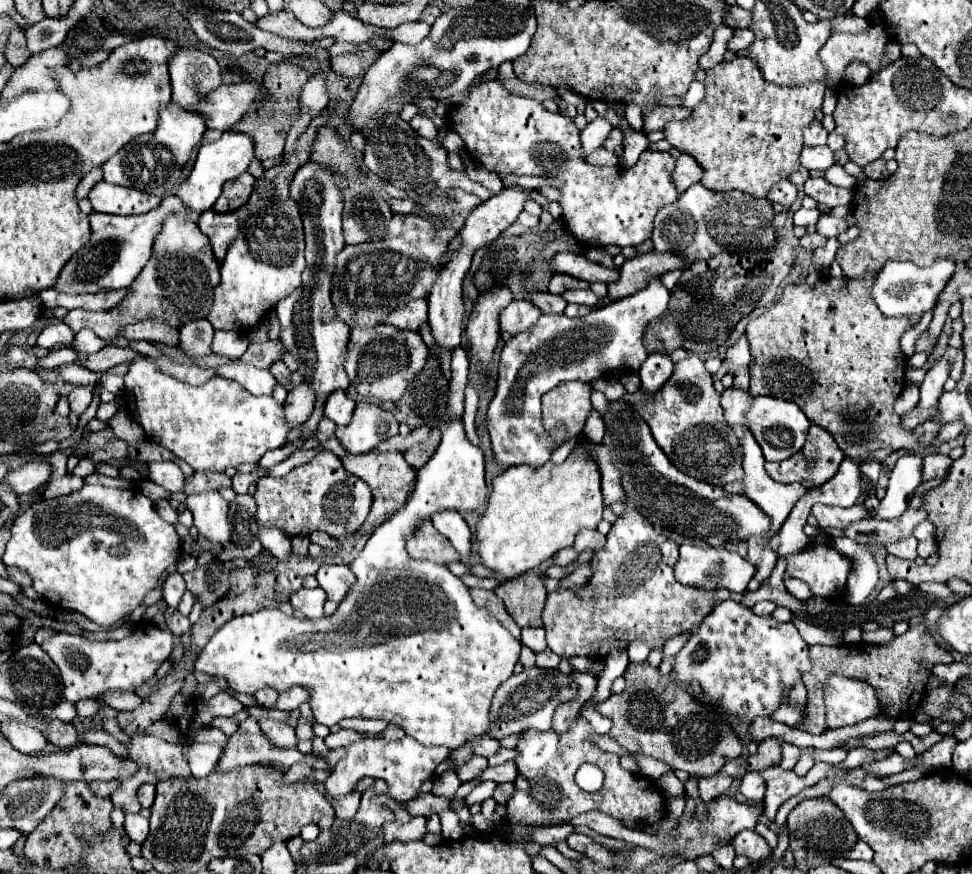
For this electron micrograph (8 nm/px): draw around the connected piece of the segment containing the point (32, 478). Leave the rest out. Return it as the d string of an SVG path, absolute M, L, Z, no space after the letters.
M29 461L17 469L11 469L5 477L7 487L15 495L31 495L51 477L51 465L45 461Z

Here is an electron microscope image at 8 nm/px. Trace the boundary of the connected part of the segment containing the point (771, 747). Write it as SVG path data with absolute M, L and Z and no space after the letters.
M763 739L755 755L749 755L745 761L745 771L765 771L781 761L781 743L783 739Z

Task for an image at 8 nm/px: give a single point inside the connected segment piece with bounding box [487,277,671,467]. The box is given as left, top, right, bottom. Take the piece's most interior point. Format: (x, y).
(557, 348)

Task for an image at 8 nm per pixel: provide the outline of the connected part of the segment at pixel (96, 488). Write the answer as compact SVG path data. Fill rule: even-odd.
M83 485L81 491L63 495L63 497L57 497L57 499L49 499L49 501L47 499L39 499L39 501L33 501L29 507L25 507L19 513L19 519L15 519L15 523L11 527L11 539L9 539L7 549L5 549L5 565L15 565L15 567L27 571L33 577L33 589L45 601L61 605L61 607L65 607L69 611L77 611L77 613L85 615L87 619L91 619L93 623L103 625L103 627L113 625L119 619L131 615L143 603L145 595L159 585L159 577L167 571L167 567L171 563L175 563L179 557L181 557L181 543L179 543L179 537L175 533L175 527L159 517L157 509L155 509L155 505L153 505L153 501L149 497L145 497L141 491L113 489L113 487L103 487L103 485Z

